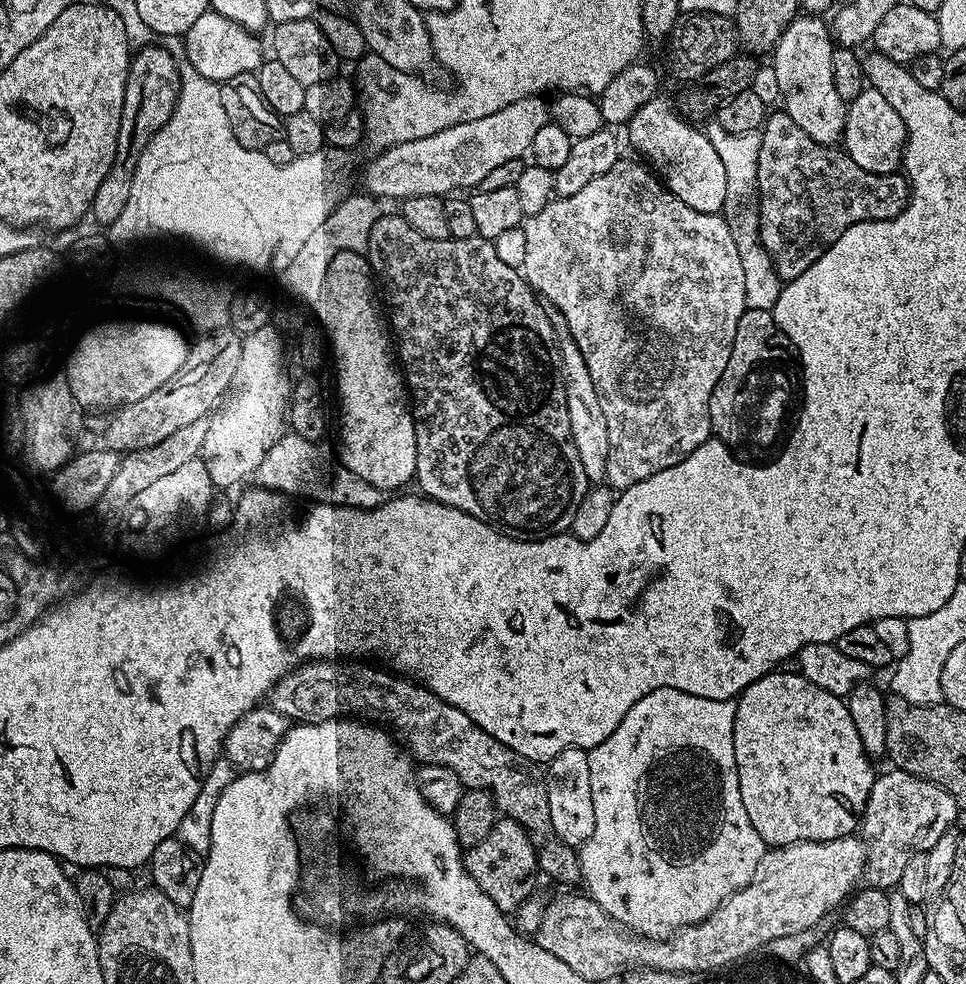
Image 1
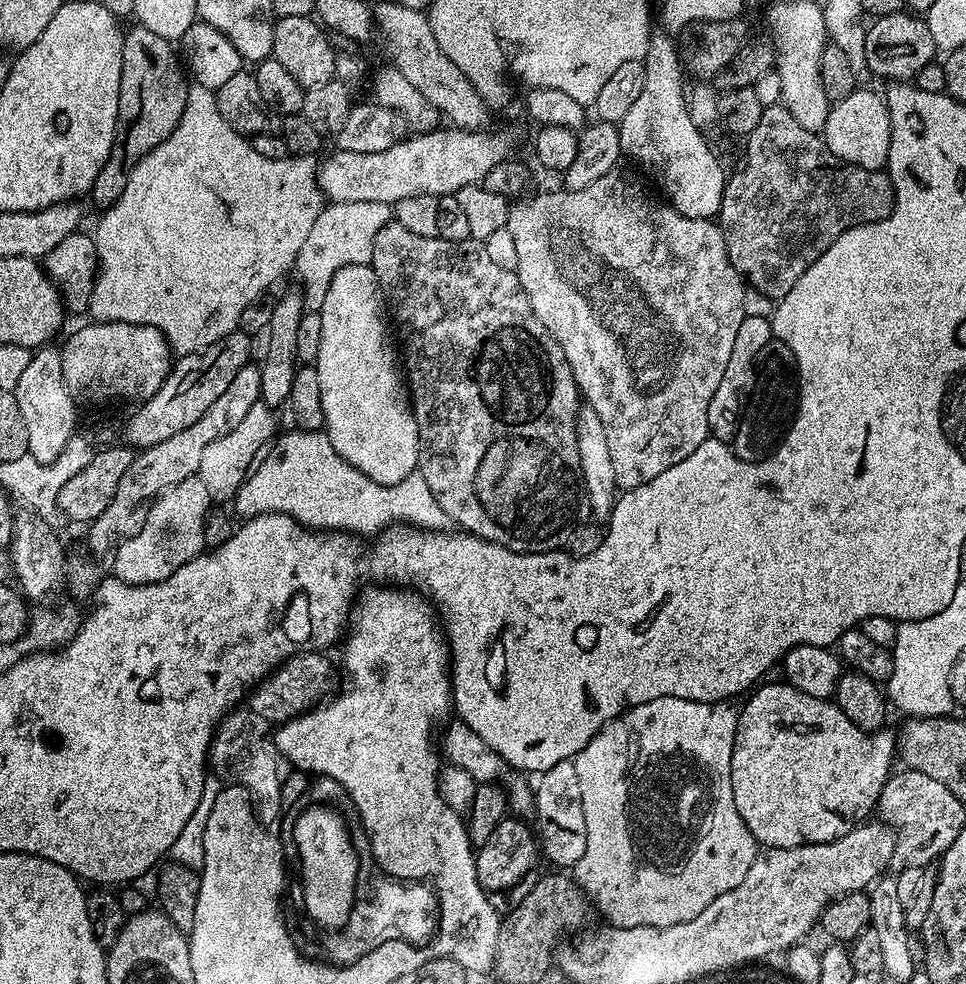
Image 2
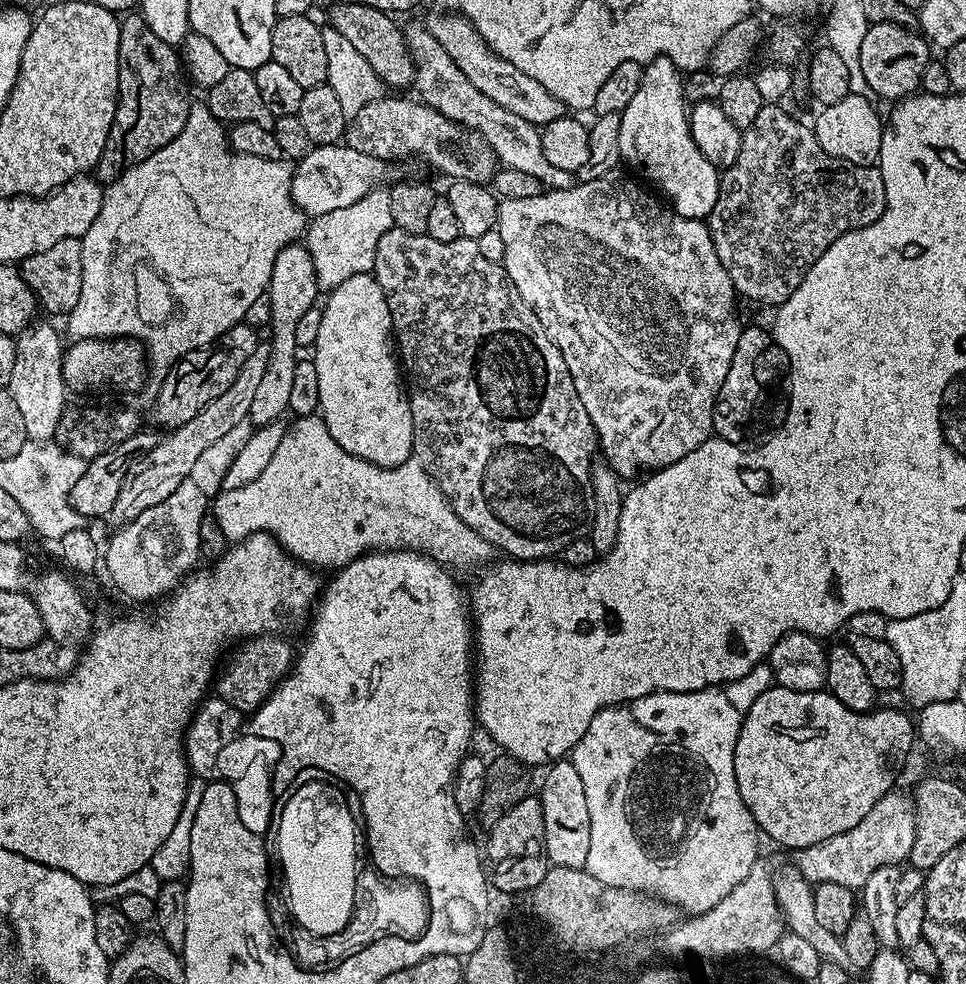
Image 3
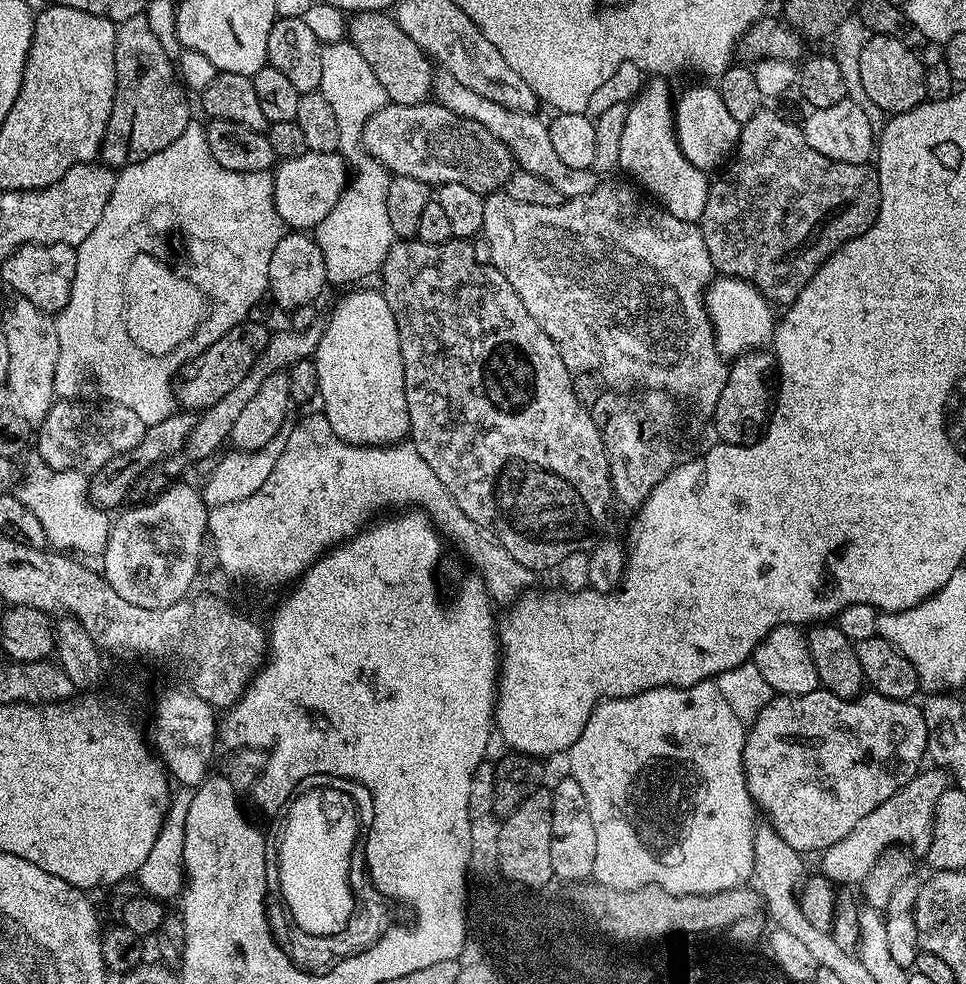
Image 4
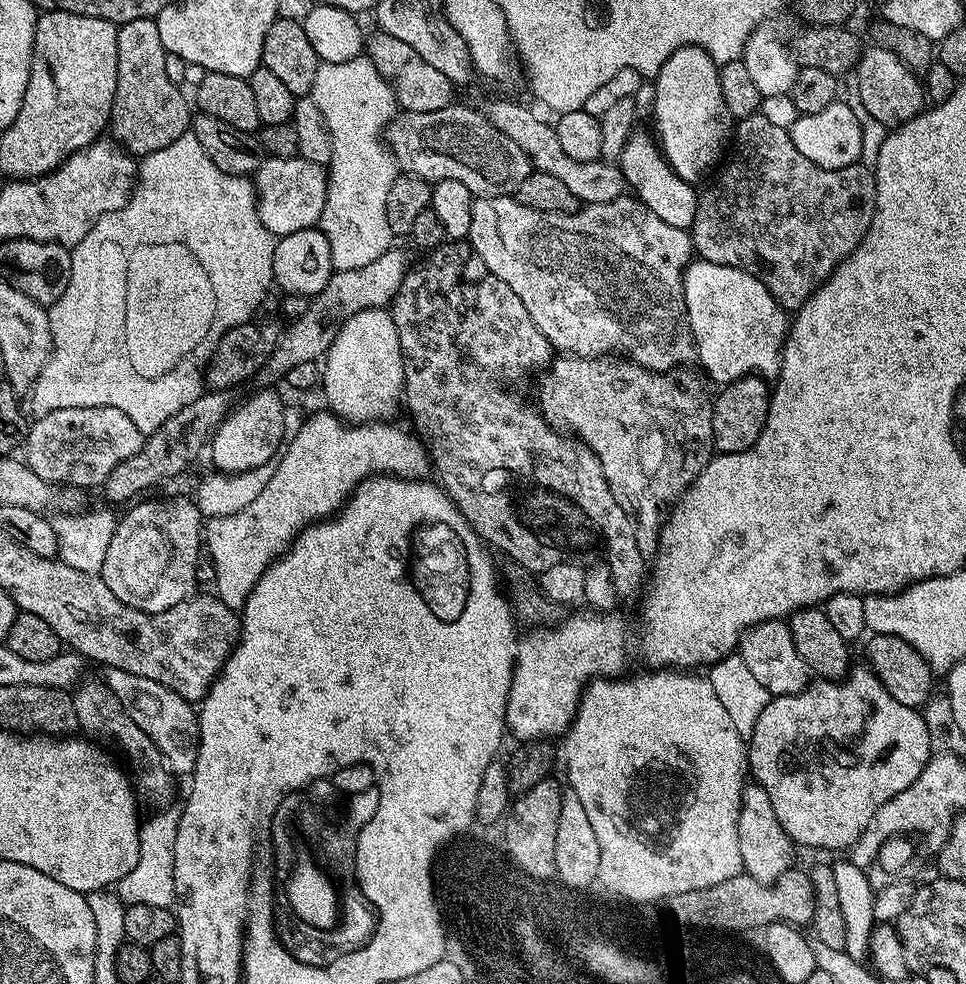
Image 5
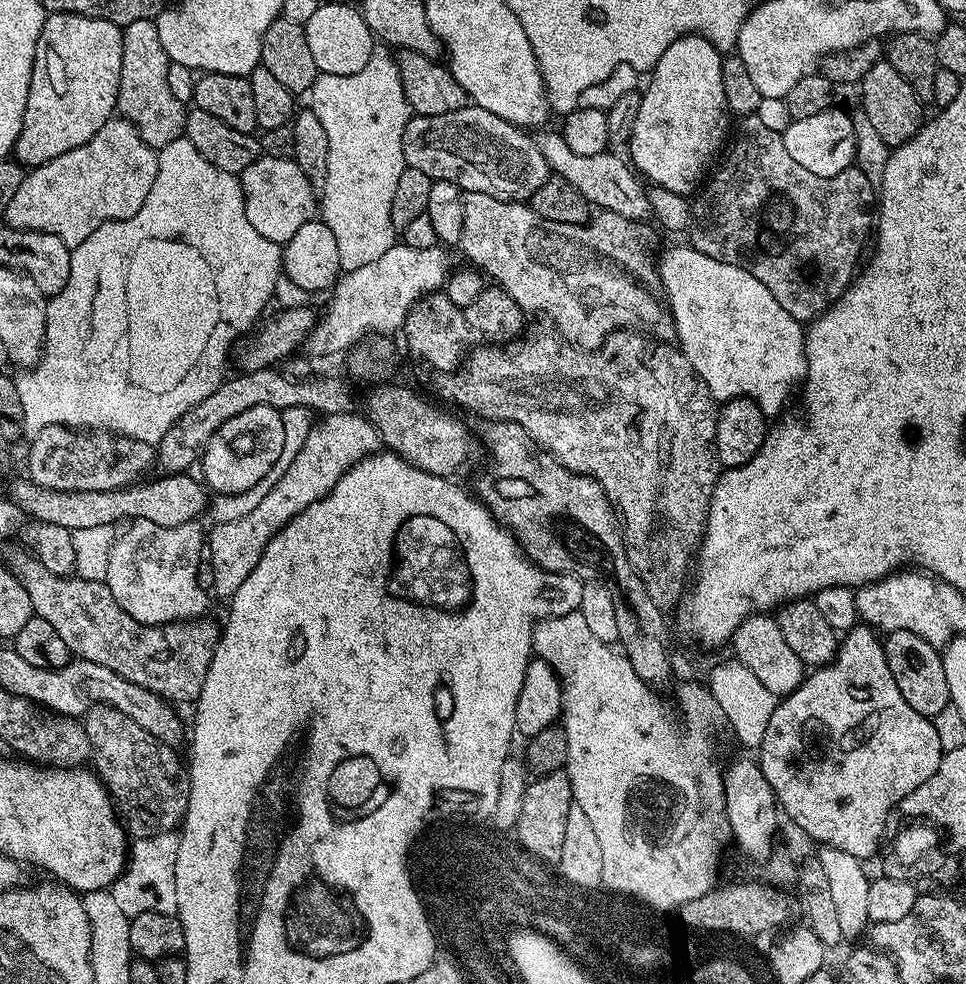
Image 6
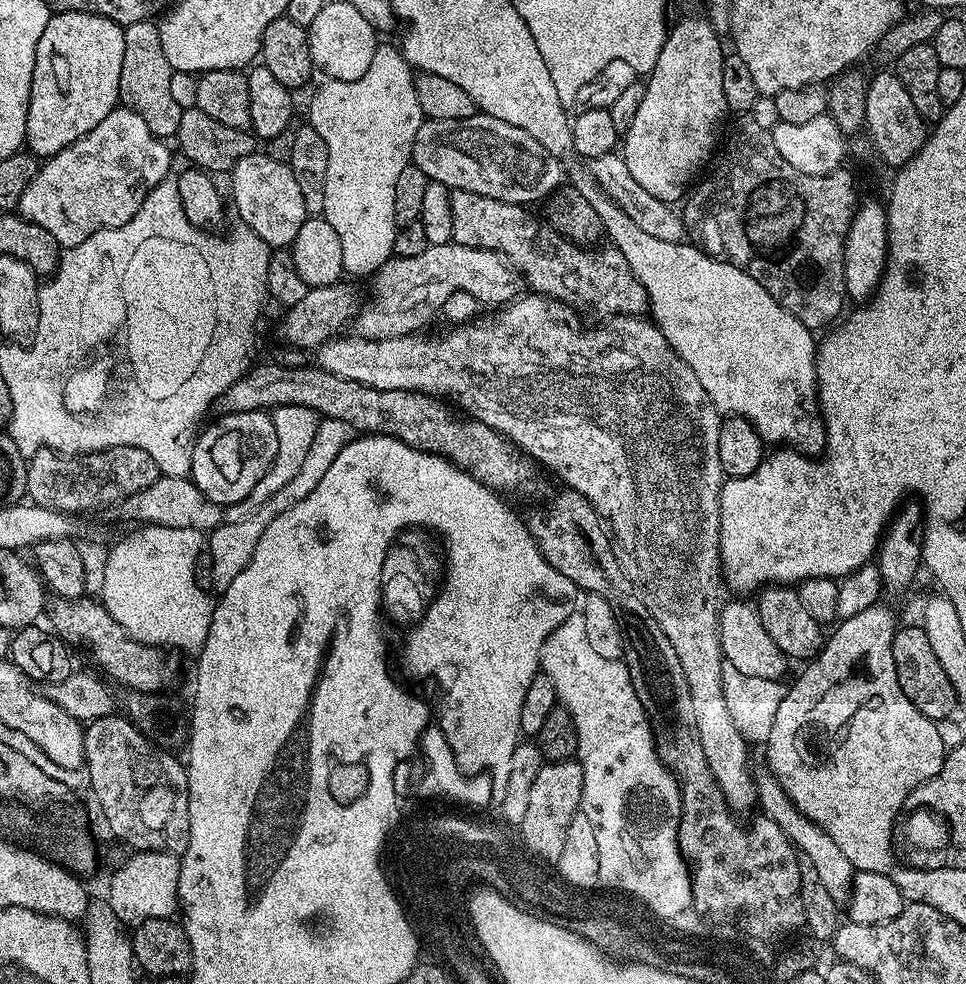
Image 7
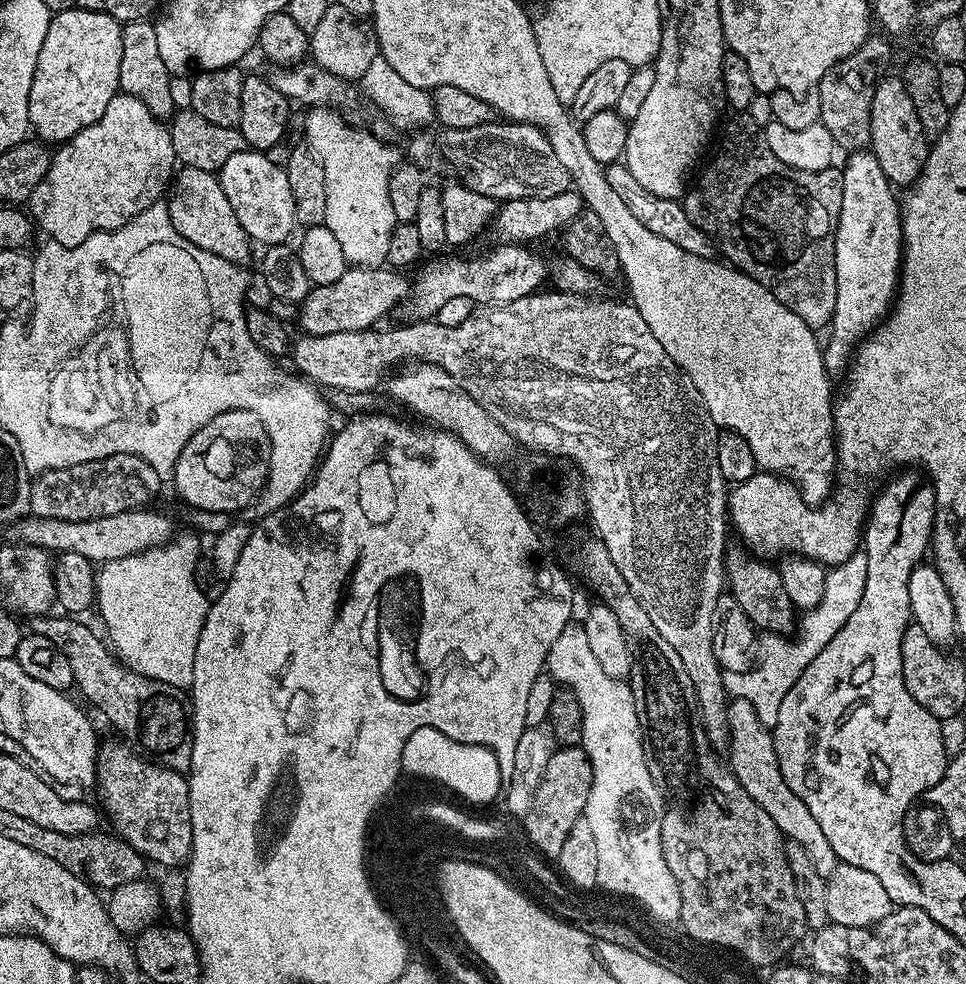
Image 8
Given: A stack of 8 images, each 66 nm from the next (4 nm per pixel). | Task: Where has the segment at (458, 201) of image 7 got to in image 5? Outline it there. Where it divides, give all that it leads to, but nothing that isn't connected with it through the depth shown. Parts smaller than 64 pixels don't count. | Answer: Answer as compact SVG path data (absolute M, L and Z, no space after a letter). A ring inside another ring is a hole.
M625 194L610 202L586 204L570 214L546 214L542 210L530 210L530 206L522 206L522 202L518 202L512 196L477 196L472 202L470 234L466 240L467 243L472 243L471 251L482 258L489 273L506 282L506 286L510 286L510 290L518 294L522 306L526 306L526 311L530 313L530 318L534 318L534 326L542 330L542 334L552 343L557 353L581 358L604 358L609 354L619 354L631 360L633 364L665 374L671 373L671 368L680 368L683 364L696 360L696 343L688 325L684 301L684 270L694 259L692 233L689 229L678 229L662 222L657 214L648 209L636 196Z

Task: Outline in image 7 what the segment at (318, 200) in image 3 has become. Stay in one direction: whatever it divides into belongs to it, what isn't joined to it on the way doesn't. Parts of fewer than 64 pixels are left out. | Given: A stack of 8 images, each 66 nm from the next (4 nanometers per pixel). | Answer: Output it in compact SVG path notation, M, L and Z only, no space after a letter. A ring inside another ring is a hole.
M257 150L233 166L230 179L232 204L240 215L239 223L258 234L258 238L265 240L273 249L284 250L291 246L298 230L302 230L304 221L309 217L302 189L298 187L292 167Z

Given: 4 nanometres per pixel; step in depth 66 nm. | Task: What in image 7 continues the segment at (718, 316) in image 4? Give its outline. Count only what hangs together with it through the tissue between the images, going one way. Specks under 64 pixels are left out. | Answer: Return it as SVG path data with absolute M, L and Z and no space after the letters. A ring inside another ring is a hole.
M587 171L577 174L574 187L578 190L578 194L582 194L582 198L586 198L586 202L590 202L590 206L594 206L598 218L602 218L604 236L607 239L612 239L609 240L611 245L624 255L630 270L646 290L651 319L659 328L660 333L666 338L666 342L670 342L672 349L682 358L682 362L686 362L686 366L690 366L690 370L694 370L698 382L702 382L702 390L706 390L706 394L712 400L713 406L728 416L740 416L743 420L749 420L752 423L752 429L760 435L760 439L764 441L765 445L787 446L804 453L809 458L819 457L826 448L826 433L824 431L824 419L820 417L820 400L816 397L816 350L818 344L815 339L812 341L813 329L802 326L802 322L798 322L798 318L794 318L794 314L790 314L790 310L786 310L781 306L757 280L750 278L750 274L746 274L738 266L727 264L725 260L718 260L714 256L709 256L703 248L695 243L681 242L675 244L674 242L662 242L662 238L653 238L650 234L646 234L646 230L638 230L638 226L634 226L634 222L630 222L630 216L623 212L600 189L596 179Z

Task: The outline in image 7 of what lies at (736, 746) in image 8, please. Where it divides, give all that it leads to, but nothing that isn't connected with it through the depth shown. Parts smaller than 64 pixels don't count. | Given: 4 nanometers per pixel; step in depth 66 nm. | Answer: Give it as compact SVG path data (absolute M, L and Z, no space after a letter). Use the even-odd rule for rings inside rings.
M767 770L757 771L754 779L756 781L756 803L759 811L763 815L769 816L774 822L778 822L778 826L782 826L782 834L788 836L797 853L803 859L808 860L810 866L814 866L814 870L818 870L818 878L822 878L822 884L829 891L830 898L837 902L847 901L852 891L854 875L850 858L846 858L846 854L842 854L842 849L834 843L834 838L830 838L830 834L826 834L814 821L799 812L794 806L794 802L790 802L790 798L782 790L778 778L774 778L771 772Z

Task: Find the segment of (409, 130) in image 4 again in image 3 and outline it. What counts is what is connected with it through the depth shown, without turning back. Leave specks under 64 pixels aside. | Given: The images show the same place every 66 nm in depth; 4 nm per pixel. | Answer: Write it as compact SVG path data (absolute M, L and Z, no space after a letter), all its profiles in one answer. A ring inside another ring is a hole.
M382 94L374 102L366 102L354 114L344 130L343 143L349 148L370 154L385 162L404 160L407 156L421 156L432 168L445 172L452 180L469 180L475 184L491 185L498 171L496 152L474 130L450 122L438 110L419 99L407 100L404 94Z

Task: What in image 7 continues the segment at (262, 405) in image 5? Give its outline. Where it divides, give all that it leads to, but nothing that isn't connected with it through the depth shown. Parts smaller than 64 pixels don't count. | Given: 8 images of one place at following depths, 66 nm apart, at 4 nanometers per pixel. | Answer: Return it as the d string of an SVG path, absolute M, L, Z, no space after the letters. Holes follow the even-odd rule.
M264 410L225 413L210 425L191 447L190 478L210 500L221 506L237 504L249 496L250 490L260 482L273 464L278 452L278 434L271 415Z

